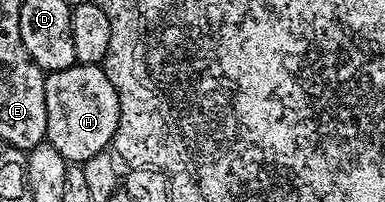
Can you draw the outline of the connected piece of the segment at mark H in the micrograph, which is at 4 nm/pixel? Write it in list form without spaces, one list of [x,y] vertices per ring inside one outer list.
[[[76,65],[69,69],[50,72],[45,78],[45,126],[46,142],[50,143],[68,164],[80,164],[91,157],[106,152],[112,146],[119,124],[119,94],[113,89],[102,66]]]

